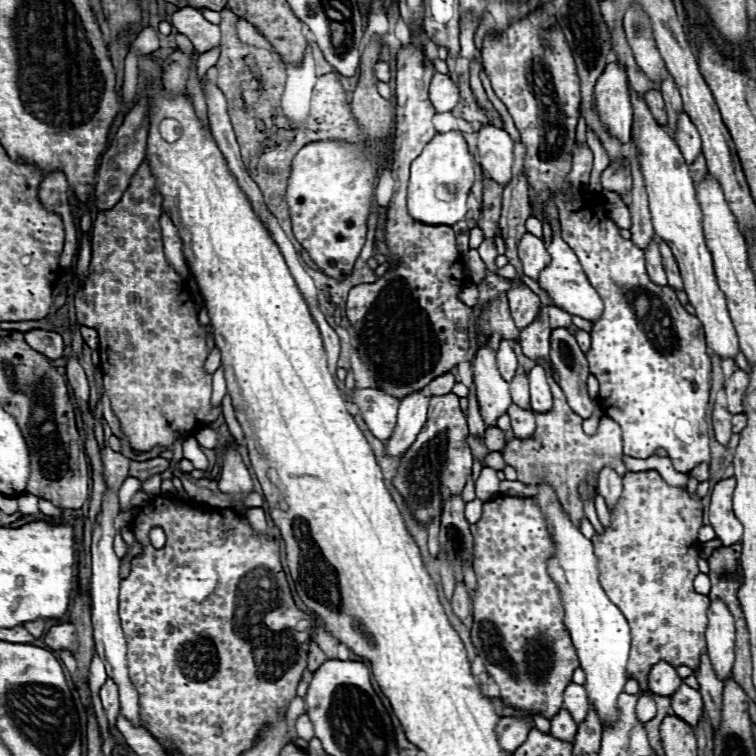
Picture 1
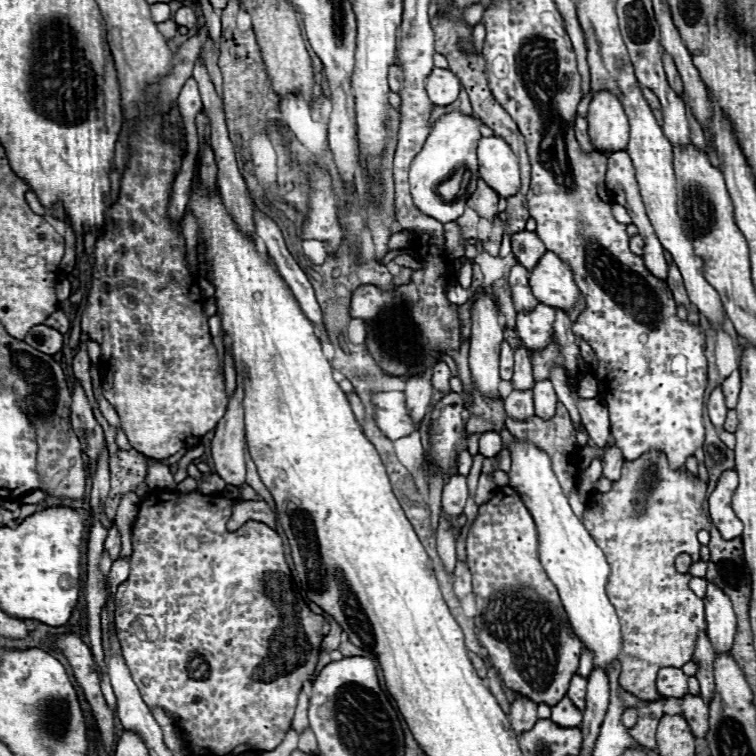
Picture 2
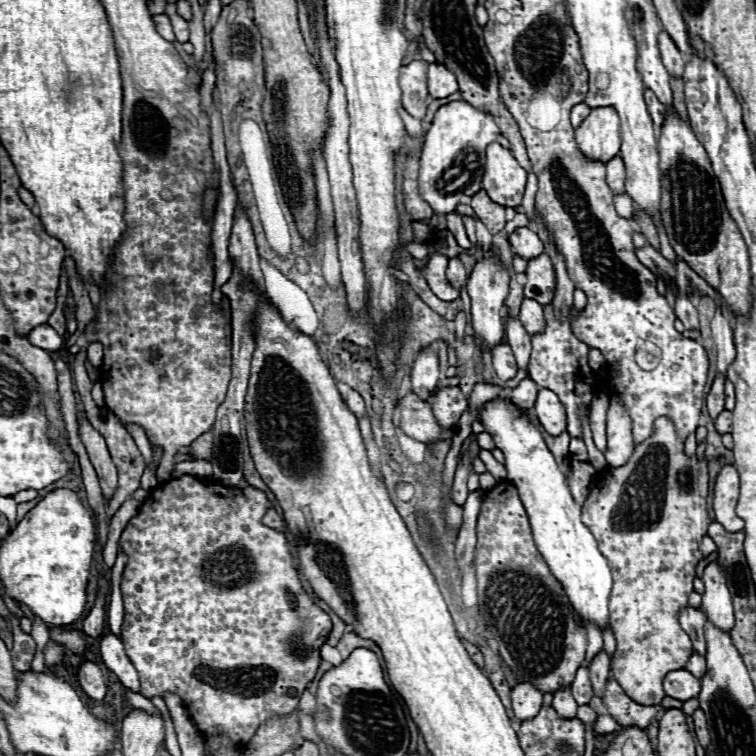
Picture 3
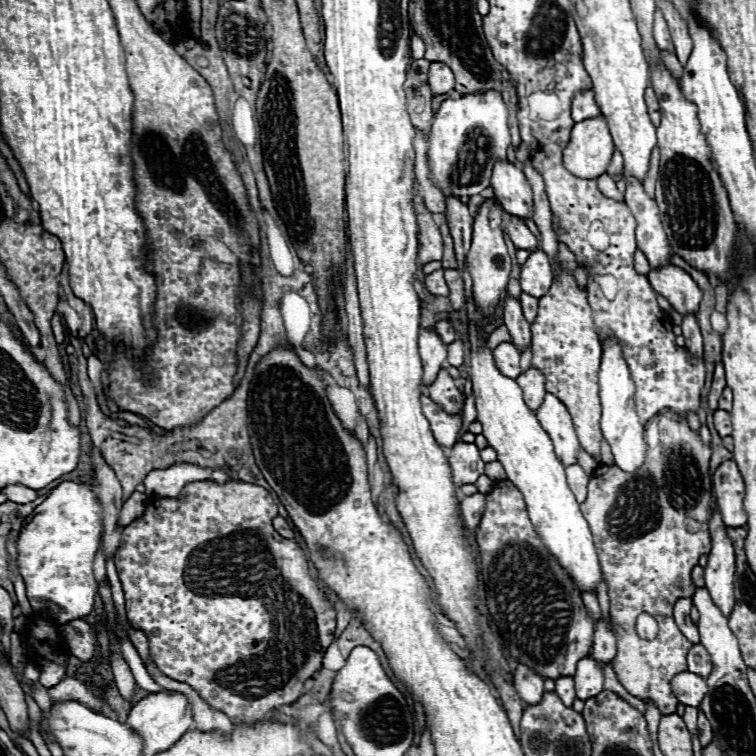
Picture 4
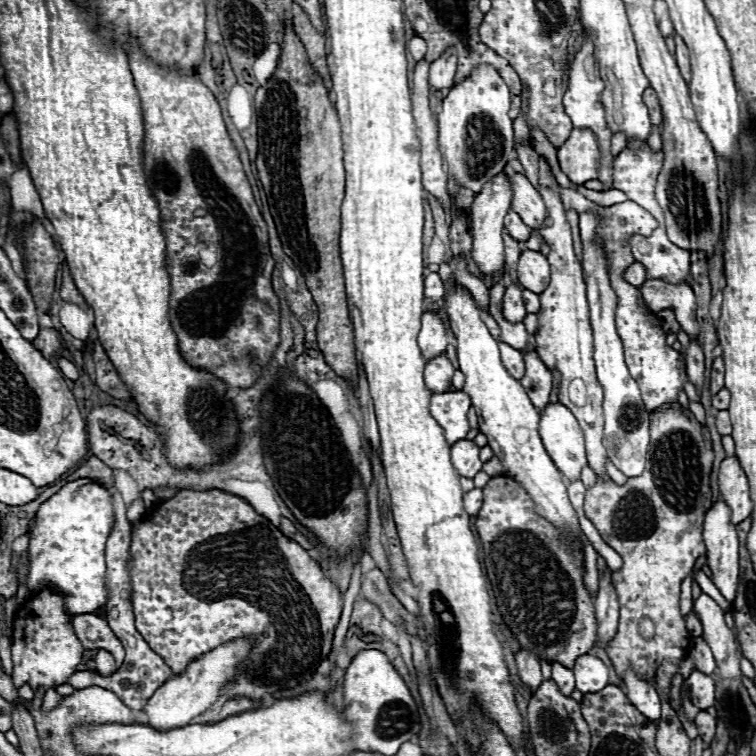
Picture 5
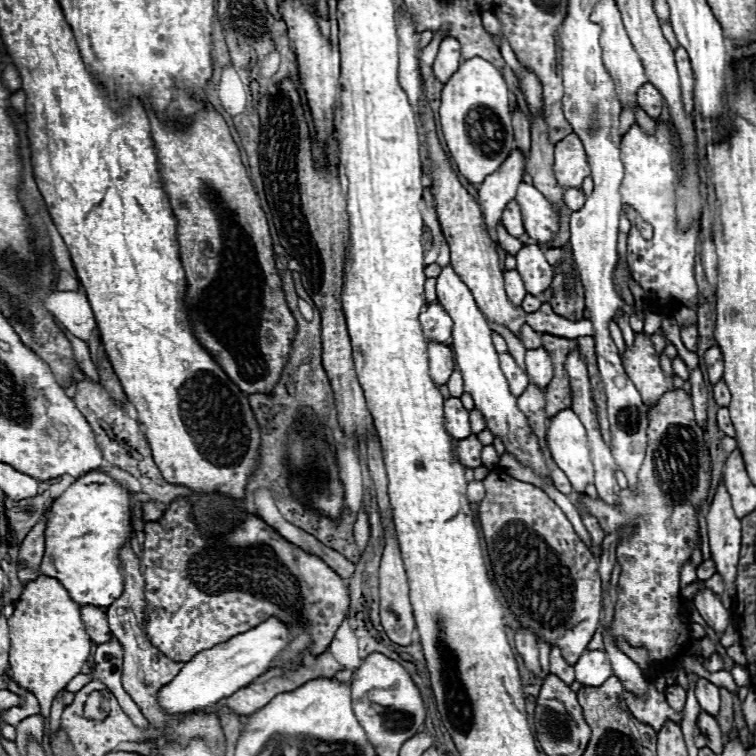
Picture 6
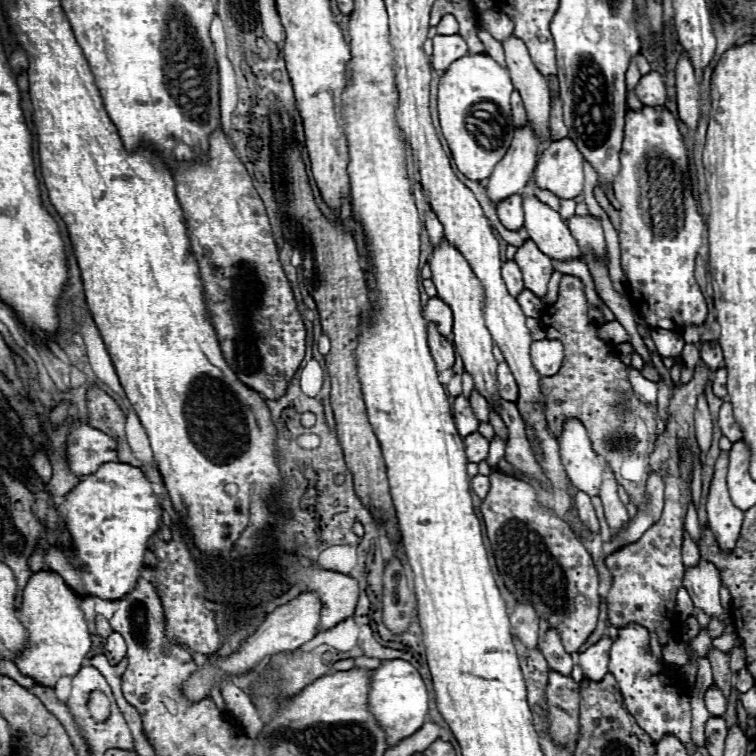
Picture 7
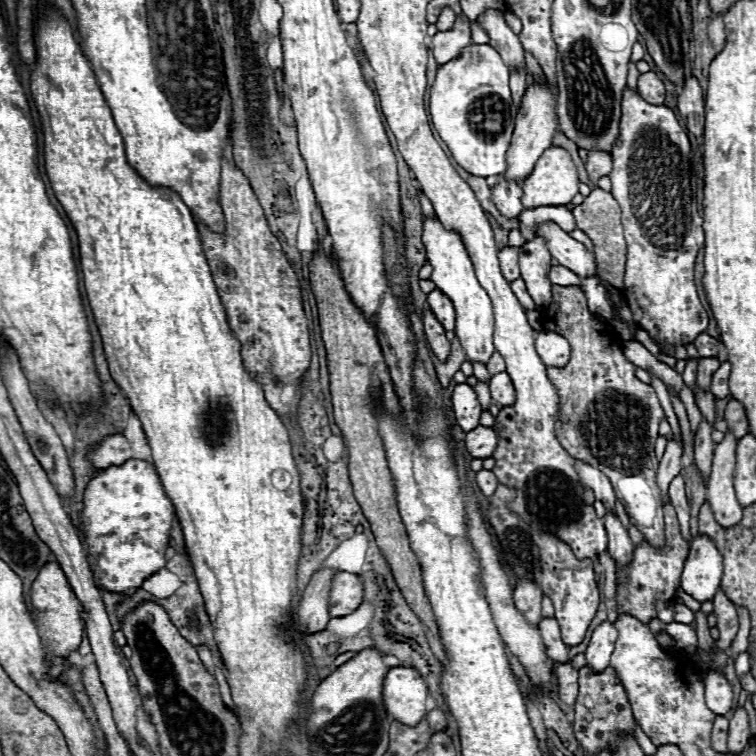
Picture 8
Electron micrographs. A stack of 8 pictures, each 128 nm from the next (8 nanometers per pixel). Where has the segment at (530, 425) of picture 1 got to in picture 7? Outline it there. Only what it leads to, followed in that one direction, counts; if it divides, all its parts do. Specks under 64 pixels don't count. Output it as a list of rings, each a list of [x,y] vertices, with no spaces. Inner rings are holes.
[[[538,340],[538,342],[532,342],[530,356],[540,376],[554,376],[562,366],[564,348],[558,340]]]

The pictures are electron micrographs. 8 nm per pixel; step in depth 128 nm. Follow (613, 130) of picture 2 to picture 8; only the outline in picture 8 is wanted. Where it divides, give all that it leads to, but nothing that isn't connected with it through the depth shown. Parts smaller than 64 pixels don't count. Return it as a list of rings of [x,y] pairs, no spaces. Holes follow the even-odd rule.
[[[550,146],[522,184],[524,208],[568,204],[578,194],[578,172],[570,152]]]

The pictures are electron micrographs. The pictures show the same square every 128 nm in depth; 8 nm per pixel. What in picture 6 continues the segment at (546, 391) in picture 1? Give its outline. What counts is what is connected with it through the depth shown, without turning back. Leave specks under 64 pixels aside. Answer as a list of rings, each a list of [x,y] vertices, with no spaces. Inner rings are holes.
[[[570,408],[550,418],[546,442],[552,460],[568,476],[572,488],[584,492],[586,484],[594,482],[594,468],[590,462],[586,430]]]

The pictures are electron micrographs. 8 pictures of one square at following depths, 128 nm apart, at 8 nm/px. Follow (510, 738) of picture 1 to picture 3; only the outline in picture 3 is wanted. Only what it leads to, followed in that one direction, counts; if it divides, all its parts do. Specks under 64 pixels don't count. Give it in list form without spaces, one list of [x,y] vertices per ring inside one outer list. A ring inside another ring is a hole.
[[[516,684],[512,690],[512,708],[520,722],[532,720],[542,708],[542,694],[532,684]]]

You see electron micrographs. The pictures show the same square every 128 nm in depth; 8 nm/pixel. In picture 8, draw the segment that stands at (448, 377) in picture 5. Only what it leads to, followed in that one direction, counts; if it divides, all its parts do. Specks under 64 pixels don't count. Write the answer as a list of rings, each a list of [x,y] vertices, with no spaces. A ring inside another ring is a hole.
[[[432,312],[424,314],[424,334],[426,334],[428,346],[436,354],[436,358],[440,362],[446,362],[446,358],[450,356],[450,342],[446,338],[446,330],[442,328],[442,324],[436,320],[436,316]]]

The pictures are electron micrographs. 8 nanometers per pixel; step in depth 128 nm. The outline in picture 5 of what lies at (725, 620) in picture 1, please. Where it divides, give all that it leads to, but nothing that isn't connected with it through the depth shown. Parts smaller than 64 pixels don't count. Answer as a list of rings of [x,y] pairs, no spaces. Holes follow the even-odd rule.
[[[718,500],[704,518],[706,558],[712,570],[712,582],[722,596],[732,602],[738,586],[738,534],[730,522],[728,506]]]

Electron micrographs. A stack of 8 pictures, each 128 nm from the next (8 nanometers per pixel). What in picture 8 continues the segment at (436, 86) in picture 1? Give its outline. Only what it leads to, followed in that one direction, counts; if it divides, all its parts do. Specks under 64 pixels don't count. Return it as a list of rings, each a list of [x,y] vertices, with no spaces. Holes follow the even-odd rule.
[[[462,16],[462,18],[456,18],[452,30],[434,34],[432,54],[438,64],[446,64],[454,56],[458,56],[458,52],[462,52],[466,44],[470,44],[470,20]]]

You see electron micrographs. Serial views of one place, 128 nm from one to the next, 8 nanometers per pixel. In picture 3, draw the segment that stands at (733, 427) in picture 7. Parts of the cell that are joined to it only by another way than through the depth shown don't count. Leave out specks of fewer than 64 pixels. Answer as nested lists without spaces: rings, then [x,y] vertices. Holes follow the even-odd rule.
[[[724,410],[724,412],[714,420],[714,424],[716,424],[716,430],[718,430],[720,434],[732,432],[732,412],[730,412],[730,410]]]

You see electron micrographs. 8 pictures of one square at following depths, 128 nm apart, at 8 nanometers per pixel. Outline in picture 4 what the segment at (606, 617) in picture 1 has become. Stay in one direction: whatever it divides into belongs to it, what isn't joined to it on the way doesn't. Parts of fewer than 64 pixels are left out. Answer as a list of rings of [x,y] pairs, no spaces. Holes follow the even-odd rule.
[[[468,322],[468,356],[464,364],[468,366],[468,378],[476,392],[478,422],[484,428],[488,444],[498,452],[498,462],[504,466],[508,480],[524,494],[530,520],[534,530],[542,538],[546,550],[558,560],[558,564],[568,572],[580,592],[598,592],[602,582],[602,572],[598,564],[596,546],[592,532],[578,508],[578,502],[568,488],[562,462],[554,454],[554,446],[548,434],[536,420],[536,414],[524,404],[522,390],[516,380],[502,376],[494,364],[492,350],[484,348],[486,334],[480,326]]]

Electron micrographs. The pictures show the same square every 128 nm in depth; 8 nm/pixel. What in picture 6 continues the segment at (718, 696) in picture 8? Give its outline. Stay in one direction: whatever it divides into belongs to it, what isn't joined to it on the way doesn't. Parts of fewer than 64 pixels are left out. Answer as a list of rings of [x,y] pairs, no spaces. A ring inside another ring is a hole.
[[[698,678],[696,682],[696,698],[700,702],[700,708],[712,716],[718,714],[720,708],[720,694],[718,694],[718,686],[714,686],[712,682],[708,682],[706,678]]]

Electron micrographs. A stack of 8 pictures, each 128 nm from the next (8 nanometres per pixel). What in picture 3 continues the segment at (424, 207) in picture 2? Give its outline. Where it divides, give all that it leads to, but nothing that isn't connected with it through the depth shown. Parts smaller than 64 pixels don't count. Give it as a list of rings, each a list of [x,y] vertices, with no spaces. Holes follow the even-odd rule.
[[[450,102],[436,112],[436,116],[432,120],[432,126],[430,126],[430,130],[426,132],[426,138],[424,138],[422,156],[420,156],[420,170],[418,170],[418,184],[420,182],[428,184],[428,190],[422,194],[422,198],[434,208],[434,212],[448,214],[458,206],[462,196],[472,196],[474,192],[478,192],[482,188],[480,180],[482,180],[482,172],[484,172],[484,150],[492,140],[496,140],[498,134],[500,134],[500,130],[494,122],[494,116],[486,114],[482,110],[476,110],[468,102]],[[458,162],[462,164],[462,168],[472,170],[470,182],[464,184],[460,188],[460,192],[446,194],[446,192],[438,190],[436,182],[442,178],[442,174],[448,168],[452,168]]]

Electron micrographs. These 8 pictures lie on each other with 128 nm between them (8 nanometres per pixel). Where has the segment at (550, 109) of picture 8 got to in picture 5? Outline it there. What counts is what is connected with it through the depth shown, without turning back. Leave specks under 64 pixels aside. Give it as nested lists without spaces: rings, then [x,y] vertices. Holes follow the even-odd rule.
[[[500,172],[498,176],[494,176],[484,188],[482,192],[474,198],[472,204],[472,260],[478,266],[480,274],[494,278],[496,274],[504,272],[504,244],[502,244],[502,230],[504,230],[504,216],[510,210],[510,202],[512,202],[512,190],[510,190],[510,182],[506,178],[504,172]]]

